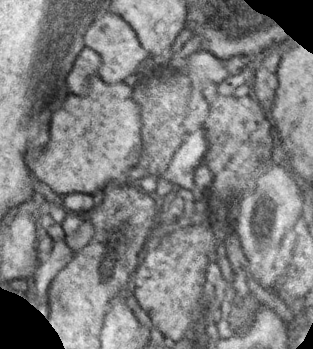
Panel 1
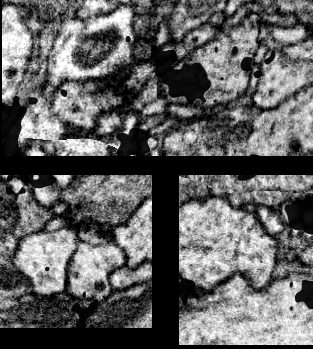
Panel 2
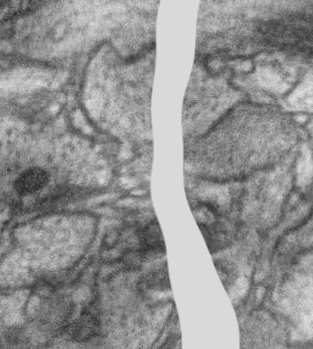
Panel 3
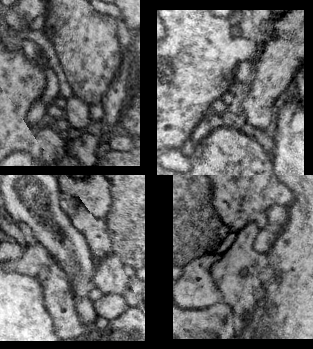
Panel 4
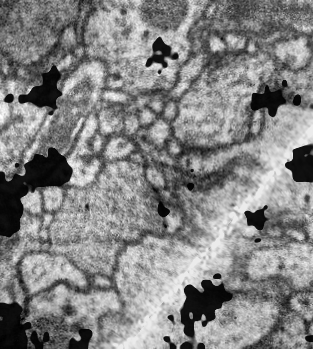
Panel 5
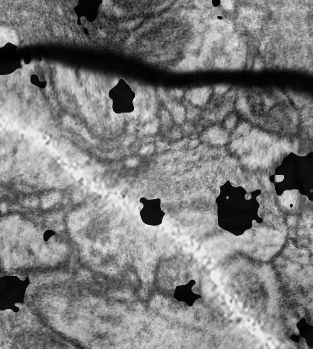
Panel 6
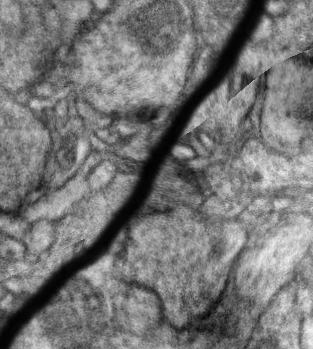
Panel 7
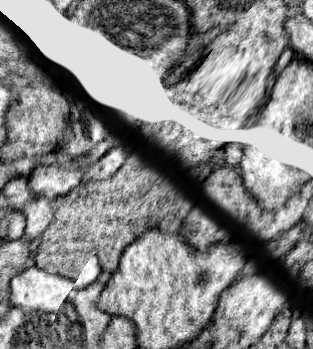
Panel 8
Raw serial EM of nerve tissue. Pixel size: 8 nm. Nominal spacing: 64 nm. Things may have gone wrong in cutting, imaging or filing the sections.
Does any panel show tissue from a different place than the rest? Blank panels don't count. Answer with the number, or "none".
none

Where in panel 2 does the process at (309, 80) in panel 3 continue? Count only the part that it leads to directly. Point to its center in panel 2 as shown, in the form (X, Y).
(43, 256)

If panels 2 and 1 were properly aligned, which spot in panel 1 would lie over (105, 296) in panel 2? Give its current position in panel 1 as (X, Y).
(84, 36)

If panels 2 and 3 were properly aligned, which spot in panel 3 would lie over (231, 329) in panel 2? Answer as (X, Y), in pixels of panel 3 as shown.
(129, 6)

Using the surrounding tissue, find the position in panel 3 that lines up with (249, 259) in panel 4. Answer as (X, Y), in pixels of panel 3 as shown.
(264, 68)

